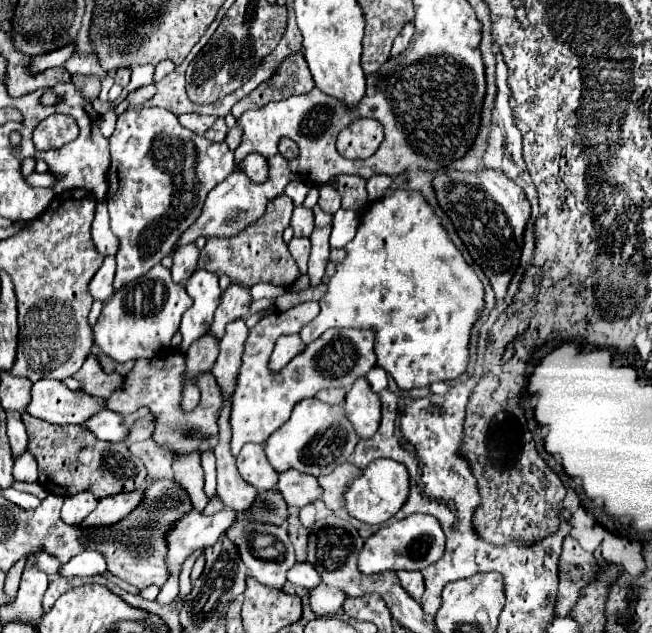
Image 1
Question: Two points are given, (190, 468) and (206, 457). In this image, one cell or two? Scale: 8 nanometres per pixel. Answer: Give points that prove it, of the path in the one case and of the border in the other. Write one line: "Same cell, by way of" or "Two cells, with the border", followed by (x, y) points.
Two cells, with the border (200, 455), (200, 463), (203, 467), (205, 479), (203, 490), (205, 491), (207, 498), (210, 500)

